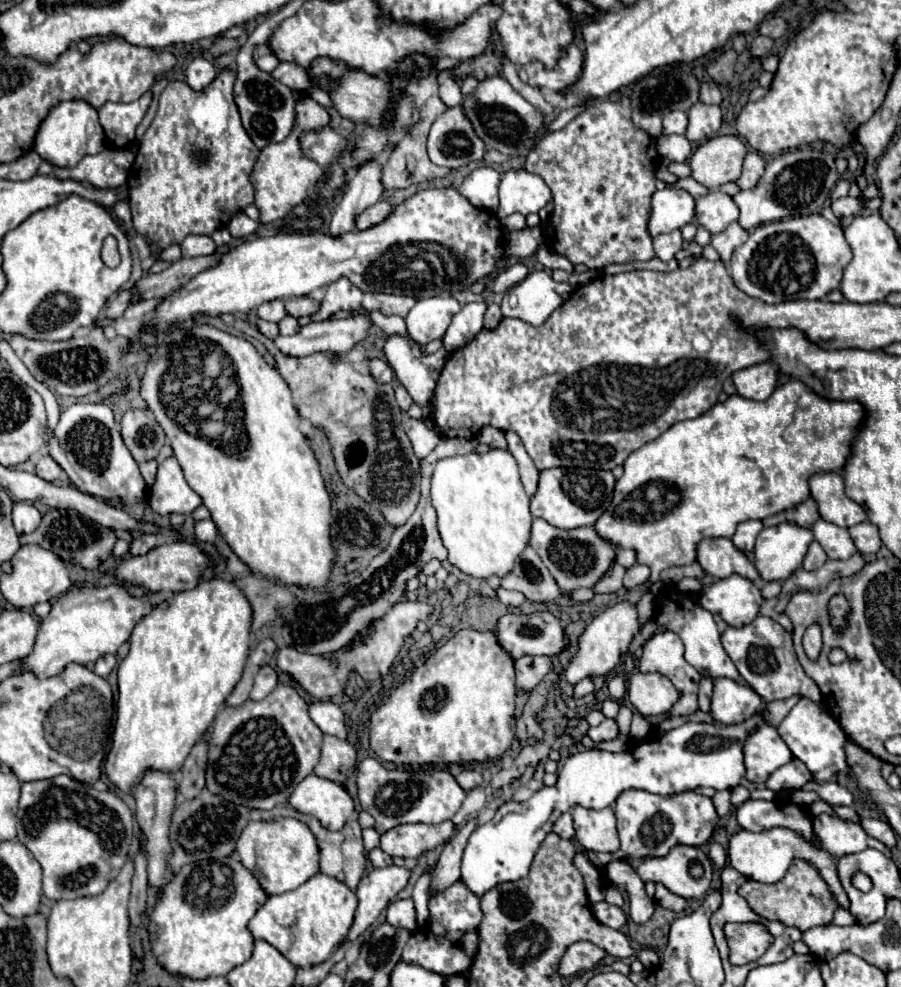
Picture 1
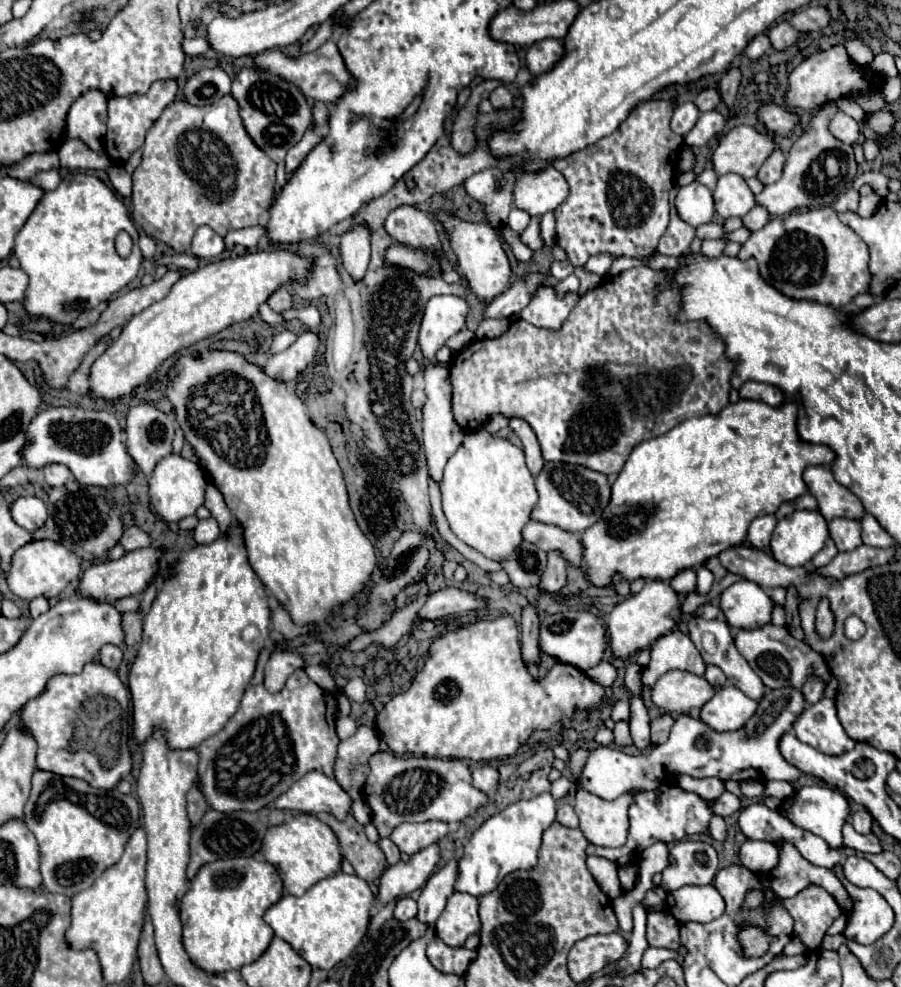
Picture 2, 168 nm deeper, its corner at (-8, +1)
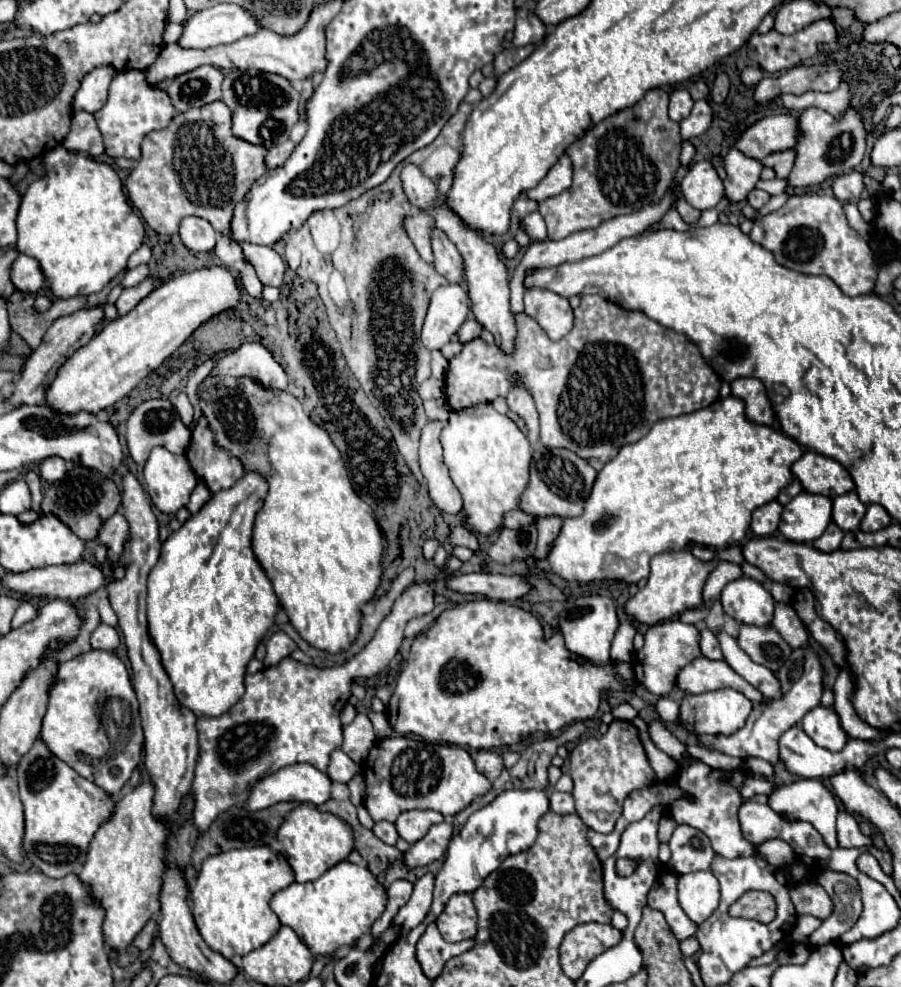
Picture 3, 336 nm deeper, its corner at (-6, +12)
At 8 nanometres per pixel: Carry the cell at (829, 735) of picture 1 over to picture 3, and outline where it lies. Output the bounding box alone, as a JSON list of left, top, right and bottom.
[802,706,848,752]

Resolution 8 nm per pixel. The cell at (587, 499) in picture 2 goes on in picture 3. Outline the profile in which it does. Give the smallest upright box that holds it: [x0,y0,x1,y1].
[520,448,598,518]

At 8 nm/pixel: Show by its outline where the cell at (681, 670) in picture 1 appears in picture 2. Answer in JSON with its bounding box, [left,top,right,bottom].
[642,631,704,688]

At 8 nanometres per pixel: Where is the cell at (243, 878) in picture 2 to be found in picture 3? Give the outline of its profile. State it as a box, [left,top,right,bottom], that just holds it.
[190,846,294,958]

